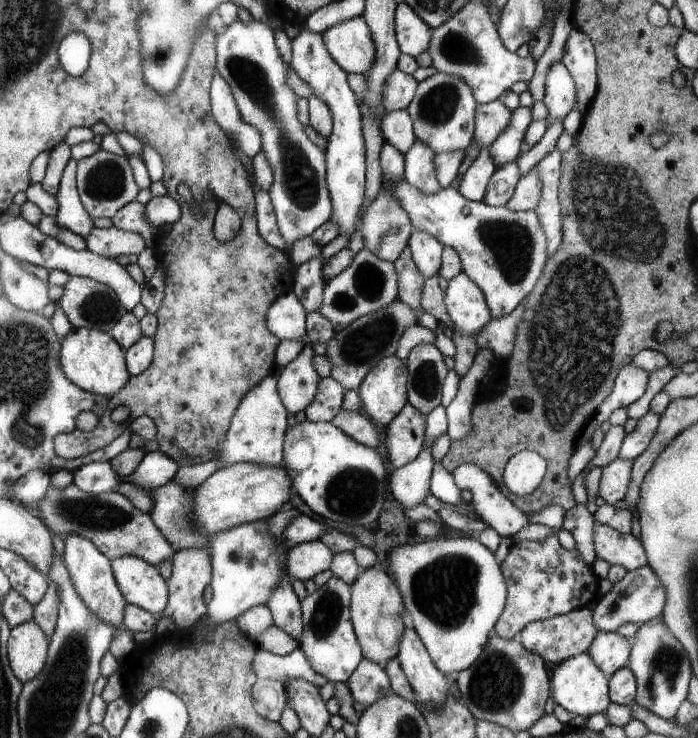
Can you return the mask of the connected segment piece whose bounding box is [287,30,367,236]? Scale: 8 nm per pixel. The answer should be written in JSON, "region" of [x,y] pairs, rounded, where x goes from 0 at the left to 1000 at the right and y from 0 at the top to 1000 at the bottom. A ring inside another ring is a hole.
{"region":[[[428,41],[423,51],[417,51],[417,81],[411,84],[417,95],[434,108],[437,117],[446,119],[446,130],[460,133],[477,160],[477,179],[468,187],[466,220],[468,220],[468,255],[474,266],[474,295],[468,301],[477,301],[483,306],[483,320],[503,320],[514,309],[514,290],[517,279],[523,274],[523,241],[526,241],[526,217],[523,217],[523,187],[520,187],[520,160],[517,160],[517,141],[514,130],[500,119],[497,98],[480,87],[480,81],[471,76],[471,68],[466,68],[460,46],[448,46],[440,41]]]}

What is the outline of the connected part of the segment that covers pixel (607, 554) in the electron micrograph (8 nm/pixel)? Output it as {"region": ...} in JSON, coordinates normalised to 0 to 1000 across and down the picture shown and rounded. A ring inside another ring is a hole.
{"region":[[[858,707],[850,710],[850,745],[855,753],[852,759],[867,759],[875,767],[893,767],[901,775],[930,764],[915,729],[907,724],[893,726],[875,713],[864,713]]]}

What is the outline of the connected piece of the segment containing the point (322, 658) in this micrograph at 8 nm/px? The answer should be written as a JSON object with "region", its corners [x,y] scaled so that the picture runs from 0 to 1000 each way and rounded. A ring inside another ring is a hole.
{"region":[[[474,780],[463,794],[448,799],[431,813],[434,856],[426,864],[426,878],[434,883],[448,911],[466,916],[471,924],[497,924],[514,905],[520,883],[503,843],[503,794],[489,783]]]}

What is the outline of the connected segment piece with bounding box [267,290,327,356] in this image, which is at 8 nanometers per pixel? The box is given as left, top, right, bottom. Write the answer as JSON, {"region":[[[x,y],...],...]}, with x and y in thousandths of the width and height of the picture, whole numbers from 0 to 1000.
{"region":[[[417,393],[414,398],[400,401],[391,415],[383,420],[383,442],[388,447],[388,453],[394,453],[394,458],[400,461],[428,461],[437,466],[443,466],[443,472],[448,472],[448,480],[463,482],[468,474],[466,463],[443,463],[440,450],[437,450],[437,425],[440,420],[431,415],[428,404],[423,401],[423,396]]]}

